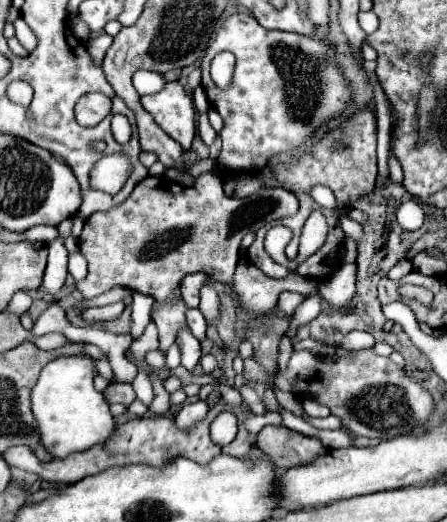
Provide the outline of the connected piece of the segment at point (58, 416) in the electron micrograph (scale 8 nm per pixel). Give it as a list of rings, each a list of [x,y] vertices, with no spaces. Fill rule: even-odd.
[[[70,355],[50,361],[34,385],[32,411],[38,419],[42,445],[58,459],[104,443],[116,429],[104,395],[94,389],[94,359],[90,355]]]

